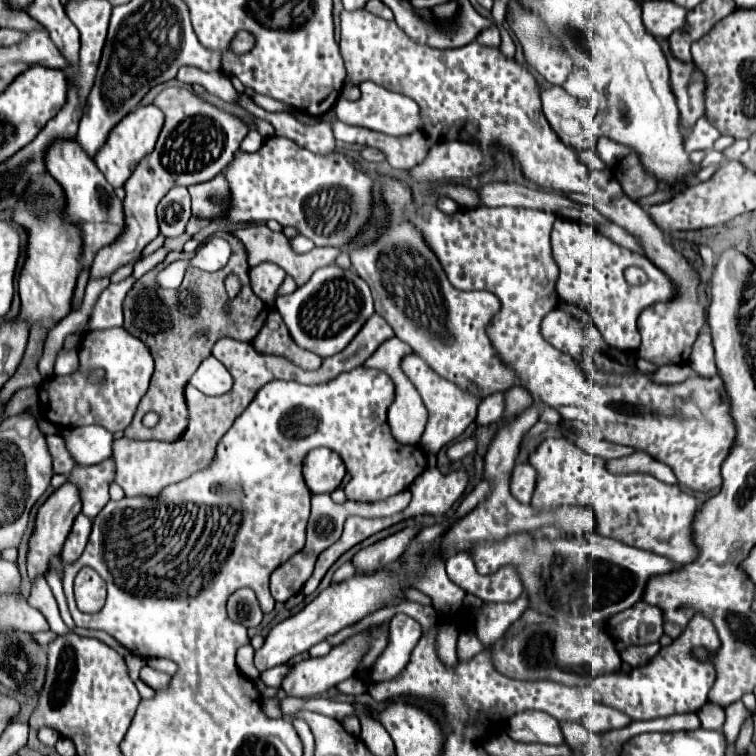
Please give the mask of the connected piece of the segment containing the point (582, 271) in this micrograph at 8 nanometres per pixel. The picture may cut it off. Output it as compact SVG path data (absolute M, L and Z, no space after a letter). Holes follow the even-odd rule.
M557 218L553 224L553 258L559 266L557 278L557 294L561 300L577 306L585 306L587 312L593 316L603 340L617 348L617 350L637 350L639 348L639 330L637 318L643 308L669 302L677 296L675 282L663 274L651 260L635 254L627 248L613 244L601 232L597 232L589 224L579 224L573 220ZM629 266L637 266L647 274L647 282L641 286L631 286L623 272Z

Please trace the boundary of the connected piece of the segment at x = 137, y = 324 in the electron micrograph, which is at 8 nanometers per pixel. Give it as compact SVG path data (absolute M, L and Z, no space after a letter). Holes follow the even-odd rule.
M219 232L219 236L225 236L225 240L231 244L231 258L225 268L217 272L203 272L199 268L189 266L183 278L183 284L177 290L165 290L157 284L157 274L167 268L171 262L181 258L191 258L185 252L169 252L161 264L157 264L153 270L149 270L145 276L141 276L131 292L127 294L127 300L123 302L125 312L125 324L123 328L137 336L141 342L145 342L155 358L155 374L151 378L151 386L147 394L143 396L135 420L131 426L127 426L125 436L135 440L177 440L183 434L183 428L187 426L187 404L185 404L185 384L195 374L199 364L211 356L211 348L221 338L235 338L241 342L253 342L253 338L259 334L267 320L267 304L263 304L255 292L251 290L251 278L249 278L249 264L247 264L247 250L243 248L243 242L237 240L231 232ZM237 274L241 278L241 292L229 300L225 292L225 276ZM147 412L161 414L161 420L155 428L143 426L143 416Z

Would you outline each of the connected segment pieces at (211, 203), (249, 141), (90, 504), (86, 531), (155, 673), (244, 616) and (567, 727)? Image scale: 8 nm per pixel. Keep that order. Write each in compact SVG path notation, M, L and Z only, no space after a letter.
M219 174L215 180L189 186L189 194L193 200L193 216L219 216L223 204L227 204L229 188L223 174Z
M249 130L249 136L246 136L245 140L241 142L241 150L243 152L255 152L261 148L261 144L263 144L263 136L257 130Z
M105 460L97 466L77 466L75 472L69 474L69 480L73 480L79 486L81 500L83 500L83 514L87 518L95 518L101 508L109 502L109 484L113 482L115 466L113 460Z
M79 514L73 522L73 528L71 528L71 532L65 540L63 552L61 552L65 562L73 562L83 554L85 544L89 540L89 534L91 534L91 520L87 520L83 514Z
M143 666L141 668L141 680L145 684L149 684L153 690L159 690L159 688L165 688L169 684L171 676L165 674L165 672L159 672L159 670L151 668L151 666Z
M243 588L243 590L237 590L231 594L229 602L227 602L227 612L229 612L229 618L233 622L239 622L247 628L251 626L259 626L261 624L261 606L257 602L257 596L255 592Z
M560 722L565 741L572 749L583 749L584 742L588 740L588 733L578 723Z

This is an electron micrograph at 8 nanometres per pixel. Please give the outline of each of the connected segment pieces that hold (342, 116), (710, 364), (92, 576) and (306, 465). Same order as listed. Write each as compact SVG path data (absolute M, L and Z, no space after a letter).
M371 80L359 84L361 88L361 98L357 102L339 98L333 112L337 114L339 120L343 120L345 124L355 124L355 126L363 126L363 128L371 128L389 136L401 136L401 134L411 134L415 130L423 128L423 120L421 120L421 112L415 100L397 94L397 92L389 92L387 88L373 84Z
M707 324L703 326L703 330L699 332L693 348L691 348L691 356L689 356L689 368L703 376L703 378L713 378L717 374L715 362L713 362L713 346L711 346L711 334Z
M89 566L75 578L75 600L83 612L99 612L105 604L105 580Z
M329 448L311 450L303 460L303 478L313 494L337 490L345 474L345 462L337 452L331 452Z

